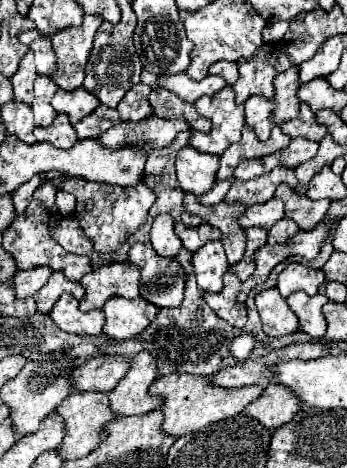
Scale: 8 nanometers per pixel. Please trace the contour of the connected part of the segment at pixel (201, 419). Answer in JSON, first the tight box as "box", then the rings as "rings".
{"box":[152,373,264,437],"rings":[[[170,373],[162,375],[152,383],[152,393],[164,397],[164,433],[172,437],[182,437],[188,433],[194,433],[206,425],[212,425],[216,421],[222,421],[224,417],[240,415],[246,405],[250,405],[254,399],[258,399],[264,393],[262,385],[250,385],[240,389],[226,389],[212,385],[210,377],[206,375],[190,375],[190,373]]]}

